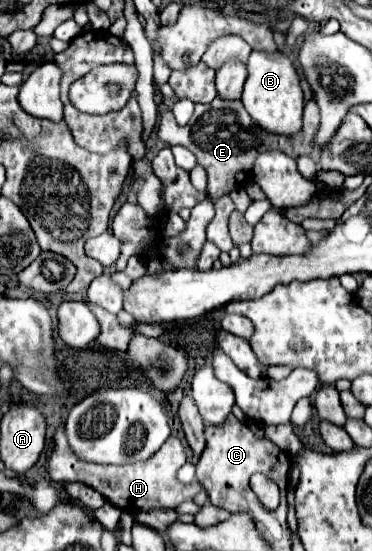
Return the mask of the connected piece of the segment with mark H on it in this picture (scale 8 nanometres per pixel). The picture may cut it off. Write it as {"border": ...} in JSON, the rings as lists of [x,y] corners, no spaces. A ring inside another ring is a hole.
{"border":[[[59,428],[55,432],[55,450],[49,458],[49,476],[55,482],[83,482],[91,488],[95,488],[99,494],[103,494],[111,504],[119,506],[125,512],[137,512],[137,510],[151,510],[151,508],[177,508],[181,502],[193,500],[193,496],[201,490],[199,484],[181,484],[175,474],[181,468],[181,464],[187,462],[185,448],[181,446],[179,438],[169,436],[165,444],[159,448],[155,456],[143,462],[133,462],[125,466],[99,466],[77,460],[73,456],[73,450],[65,442],[65,432]]]}

